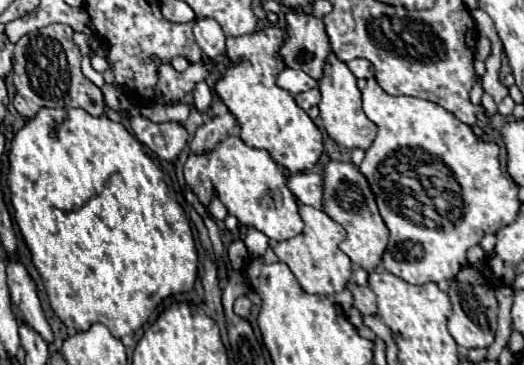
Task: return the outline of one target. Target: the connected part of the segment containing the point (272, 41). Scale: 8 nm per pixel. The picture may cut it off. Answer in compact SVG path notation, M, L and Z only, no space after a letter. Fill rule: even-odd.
M266 26L254 34L246 34L240 38L228 38L226 56L228 56L230 64L226 66L222 78L216 82L214 92L228 106L228 110L234 114L236 122L240 124L240 128L242 128L240 138L248 146L268 150L268 154L272 156L272 160L276 164L284 166L288 172L294 174L294 172L310 170L316 164L316 160L322 154L322 134L316 128L316 124L308 118L308 114L296 106L294 98L286 90L276 86L276 76L284 68L284 64L278 56L278 48L282 46L282 40L284 40L284 28L278 28L278 26Z

